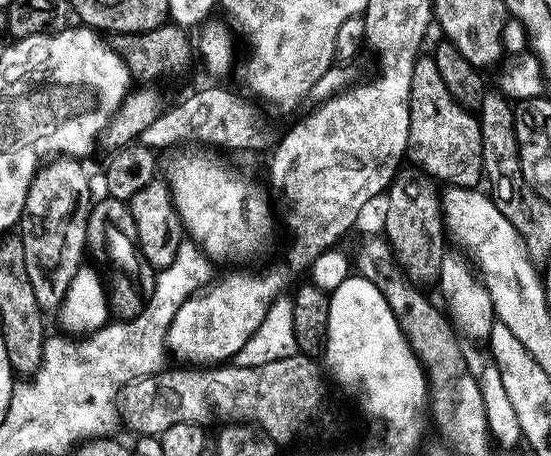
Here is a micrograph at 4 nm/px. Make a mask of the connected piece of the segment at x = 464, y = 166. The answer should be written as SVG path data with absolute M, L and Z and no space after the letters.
M417 57L414 64L414 72L410 80L410 92L408 93L408 107L410 108L410 132L408 133L407 161L413 167L419 168L429 178L440 184L448 186L467 186L469 188L479 187L481 180L485 177L483 162L483 136L480 134L480 123L477 115L471 110L464 109L450 96L446 89L442 75L438 72L438 64L435 57Z

